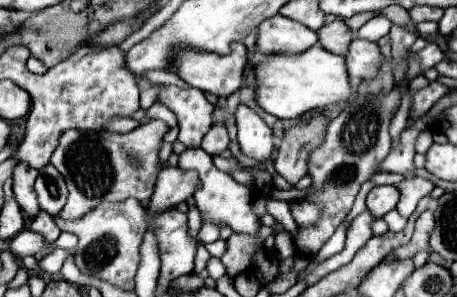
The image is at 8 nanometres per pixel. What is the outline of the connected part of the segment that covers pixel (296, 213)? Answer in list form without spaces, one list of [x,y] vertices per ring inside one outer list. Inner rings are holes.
[[[290,202],[290,210],[292,210],[292,216],[298,226],[316,224],[316,220],[318,220],[318,208],[308,202]]]

